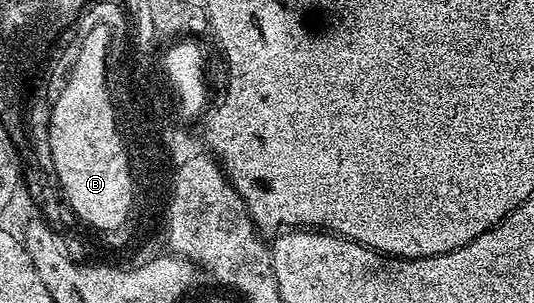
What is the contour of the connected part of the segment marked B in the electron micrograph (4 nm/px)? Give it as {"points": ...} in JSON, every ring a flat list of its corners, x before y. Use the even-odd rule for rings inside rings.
{"points":[[93,29,88,35,88,39,80,38,69,78,57,98,51,101,49,138,60,193,74,218,104,231,125,217,125,205,129,205,129,173,125,173,125,153,121,153,117,133,113,133,113,113,109,113,109,101,105,101,107,72,101,65,105,65,105,54,111,51,105,45,105,29]]}

